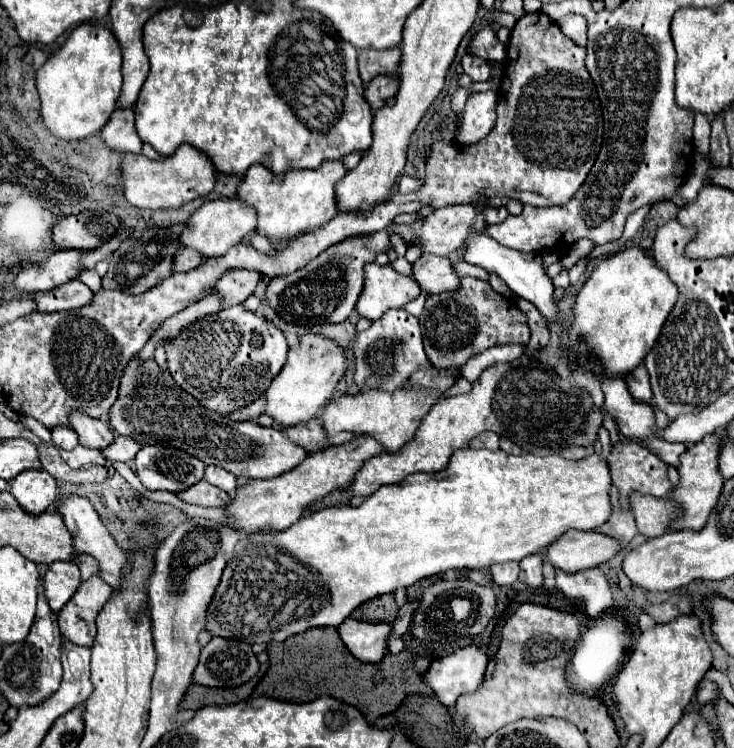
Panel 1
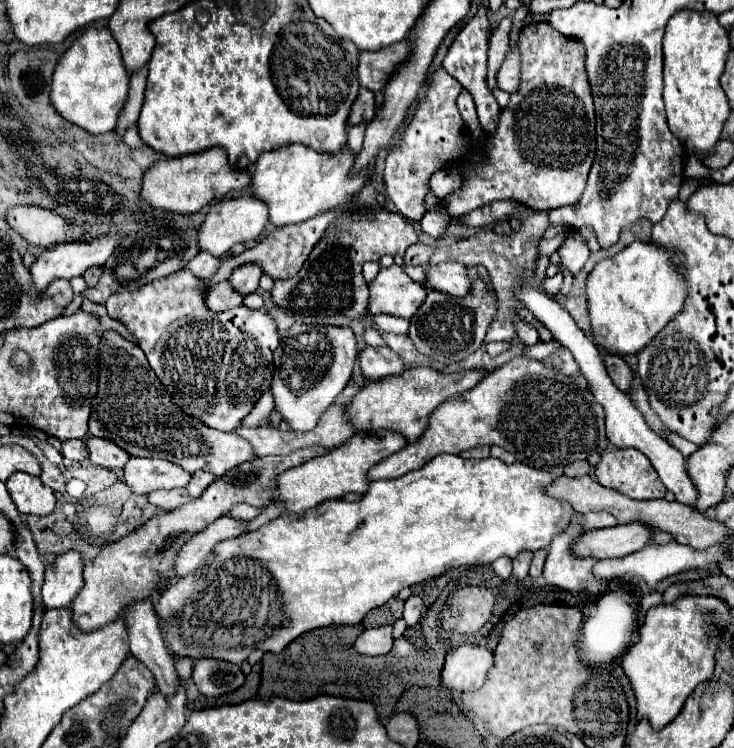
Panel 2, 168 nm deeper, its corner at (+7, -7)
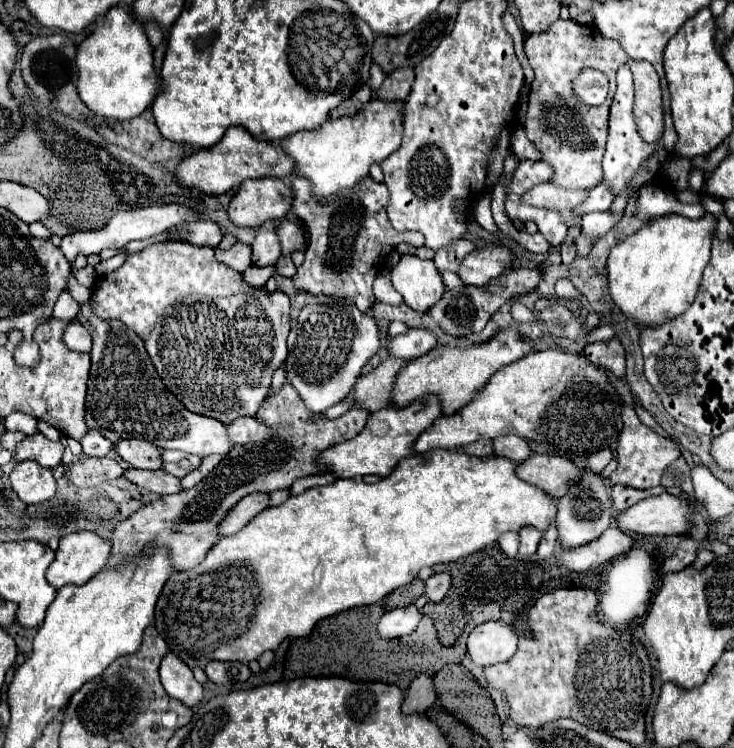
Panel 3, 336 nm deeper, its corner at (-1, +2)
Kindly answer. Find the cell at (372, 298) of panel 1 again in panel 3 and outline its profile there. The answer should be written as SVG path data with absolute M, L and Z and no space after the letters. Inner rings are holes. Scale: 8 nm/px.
M402 255L390 277L404 303L418 313L426 313L444 293L444 283L434 261L422 261L416 255Z

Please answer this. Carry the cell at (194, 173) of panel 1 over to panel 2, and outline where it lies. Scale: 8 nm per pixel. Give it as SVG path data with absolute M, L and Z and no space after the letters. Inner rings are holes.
M210 148L200 154L186 154L186 156L178 156L178 158L160 158L144 174L140 198L162 210L192 214L192 212L202 210L212 200L222 198L222 196L230 194L232 190L244 190L248 186L250 186L248 170L230 166L224 148Z

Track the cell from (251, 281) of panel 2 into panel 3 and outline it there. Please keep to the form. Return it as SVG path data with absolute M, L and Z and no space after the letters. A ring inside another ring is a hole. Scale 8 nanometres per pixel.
M262 229L252 243L252 265L268 267L268 265L274 265L278 257L280 257L280 241L276 231Z

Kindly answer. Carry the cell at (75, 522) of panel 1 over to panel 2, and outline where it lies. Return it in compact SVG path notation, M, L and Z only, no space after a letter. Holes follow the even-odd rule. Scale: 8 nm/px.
M136 600L132 604L132 608L128 608L124 620L128 624L128 638L130 638L132 656L136 656L140 662L144 662L146 668L154 674L154 680L156 680L156 686L158 686L160 694L174 696L174 692L178 690L178 674L174 670L174 660L172 660L168 648L164 646L160 626L158 626L158 616L154 612L152 602L150 600Z

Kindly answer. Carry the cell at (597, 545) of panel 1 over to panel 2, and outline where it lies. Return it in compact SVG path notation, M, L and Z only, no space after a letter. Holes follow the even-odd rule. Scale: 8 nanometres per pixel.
M628 522L612 528L590 530L580 536L574 544L576 556L592 556L592 558L618 558L632 554L646 544L652 544L652 528L644 522Z

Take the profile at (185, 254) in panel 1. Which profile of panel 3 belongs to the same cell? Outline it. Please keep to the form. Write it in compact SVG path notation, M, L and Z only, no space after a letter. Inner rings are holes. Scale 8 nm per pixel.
M236 243L232 249L216 247L218 263L224 263L226 267L232 267L234 271L240 271L240 273L250 267L250 255L252 255L252 249L250 245L244 245L244 243Z

